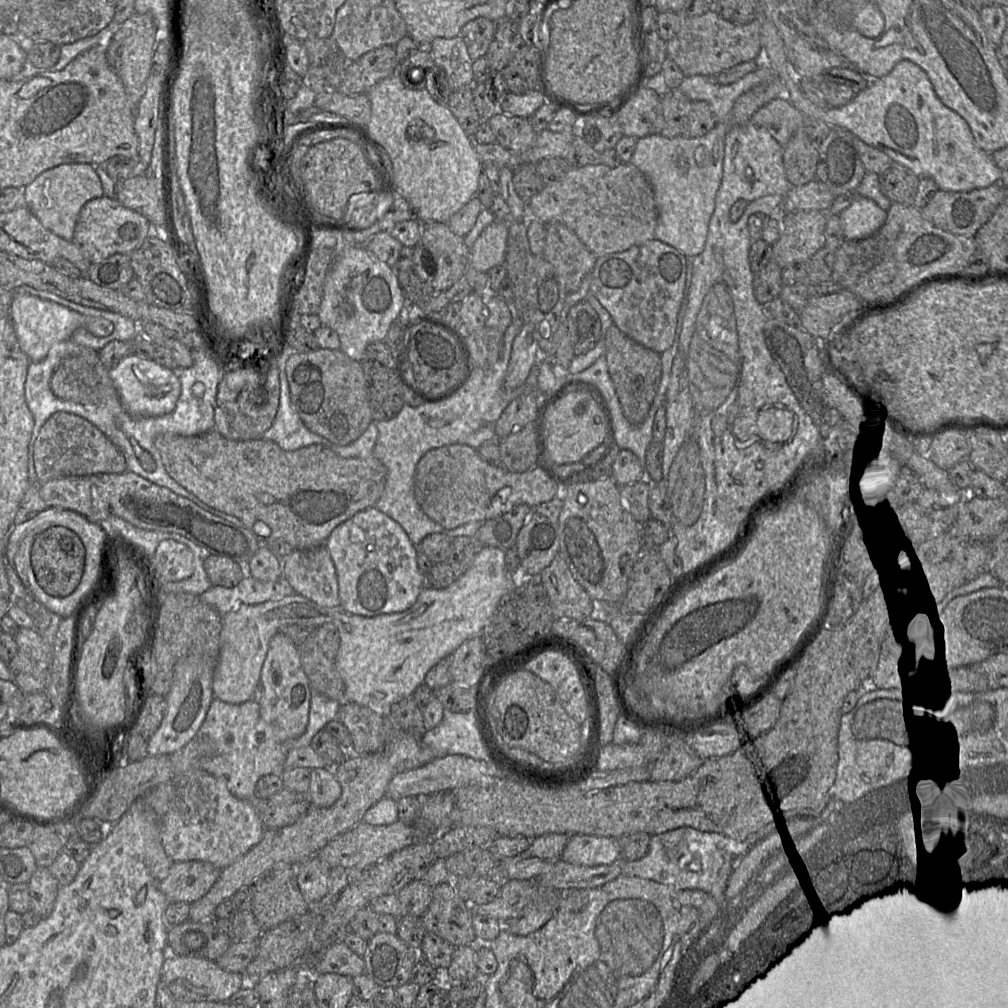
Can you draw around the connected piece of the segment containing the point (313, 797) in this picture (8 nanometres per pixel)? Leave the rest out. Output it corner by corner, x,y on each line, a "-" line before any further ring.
332,769
311,770
308,797
312,805
320,808
331,807
341,797
341,793
341,785

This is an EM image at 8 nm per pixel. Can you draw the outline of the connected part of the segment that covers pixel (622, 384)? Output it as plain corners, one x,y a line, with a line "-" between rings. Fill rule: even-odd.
615,324
606,333
606,362
623,411
632,427
645,421
657,393
661,376
661,354
644,347
624,334

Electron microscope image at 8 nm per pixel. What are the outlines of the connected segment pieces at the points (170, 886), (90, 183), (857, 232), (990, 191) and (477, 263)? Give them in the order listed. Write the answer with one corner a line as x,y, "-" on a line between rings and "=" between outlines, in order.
204,861
174,862
160,890
168,902
192,904
213,886
222,870
=
63,164
41,173
23,188
26,207
49,231
72,241
79,213
90,200
103,196
102,184
90,164
=
859,195
839,215
845,239
861,240
874,235
884,225
887,215
875,201
=
1000,183
969,192
938,190
921,211
926,220
940,229
957,235
974,236
979,228
991,218
996,208
1005,198
1006,189
=
495,220
478,236
469,249
469,266
477,271
488,272
504,263
508,236
508,224

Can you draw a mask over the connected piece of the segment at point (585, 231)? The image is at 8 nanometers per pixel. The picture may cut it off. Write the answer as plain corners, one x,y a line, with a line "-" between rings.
603,163
580,167
570,167
568,172
562,178
556,182
546,184
539,193
534,195
527,204
527,210
529,217
538,219
543,223
560,222
567,226
578,236
578,238
586,245
586,247
592,253
594,253
597,258
612,253
623,252
634,245
639,245
648,240
654,239
655,228
658,221
658,211
652,186
647,177
631,163
621,163
619,166
614,168
609,167

